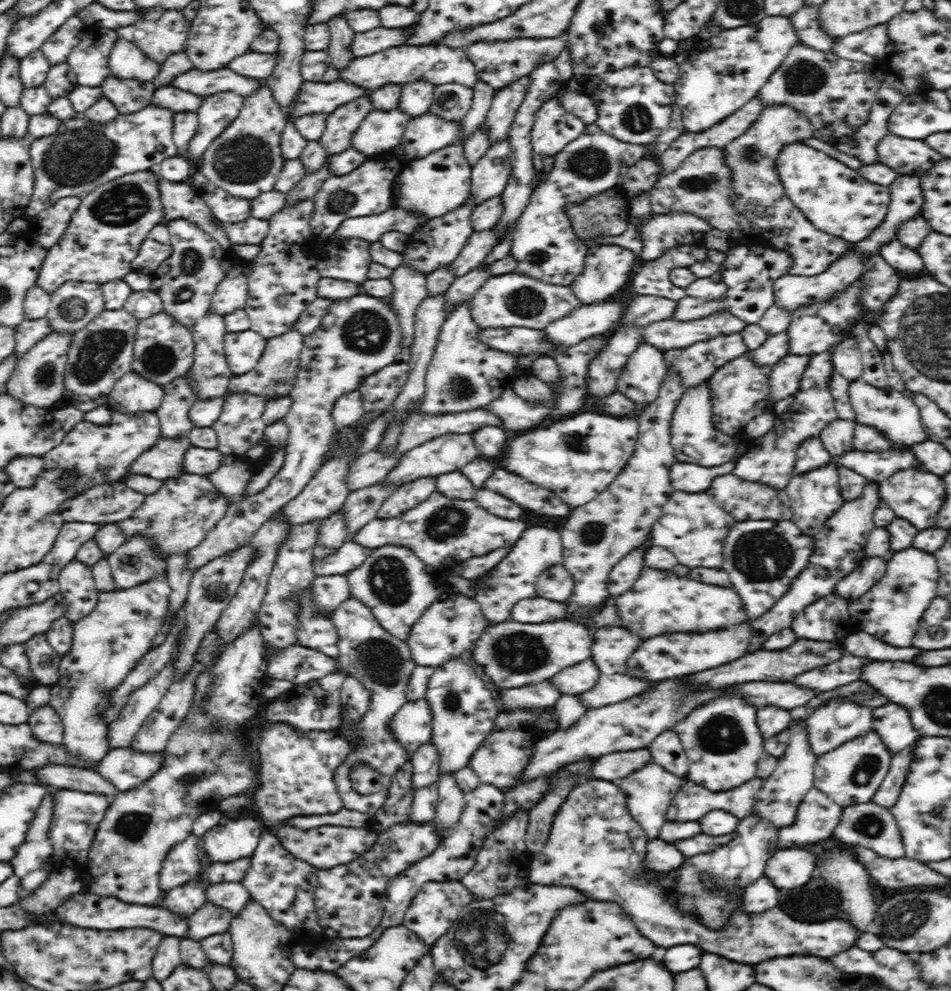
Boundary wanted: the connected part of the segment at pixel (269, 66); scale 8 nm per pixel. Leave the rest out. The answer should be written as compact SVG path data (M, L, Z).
M248 51L228 62L226 67L236 71L236 73L254 78L265 79L272 74L274 66L278 64L278 54L266 54Z

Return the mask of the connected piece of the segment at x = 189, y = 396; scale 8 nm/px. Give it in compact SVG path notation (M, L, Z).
M188 376L172 380L163 387L164 396L155 413L160 421L160 437L180 438L195 427L188 416L190 407L199 400Z

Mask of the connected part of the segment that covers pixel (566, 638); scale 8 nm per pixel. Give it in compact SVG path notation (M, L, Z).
M570 618L556 622L541 624L524 624L520 622L504 622L486 627L486 630L476 641L472 650L472 662L476 666L482 666L482 672L492 680L499 689L520 688L537 682L549 680L551 676L560 672L563 668L578 664L592 656L592 644L594 644L595 629L586 628Z

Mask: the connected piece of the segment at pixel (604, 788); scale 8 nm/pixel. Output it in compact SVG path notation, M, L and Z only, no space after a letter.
M590 778L576 784L561 804L544 848L533 854L528 872L532 884L570 886L598 902L614 902L625 909L635 927L656 946L696 944L704 952L720 954L742 964L758 964L778 956L812 954L832 958L858 940L858 930L848 920L828 920L808 924L792 920L780 907L769 908L762 916L750 916L742 909L743 892L733 890L737 907L723 929L710 929L696 915L684 914L676 907L675 888L670 893L652 887L644 867L649 838L627 809L625 793L612 781Z

